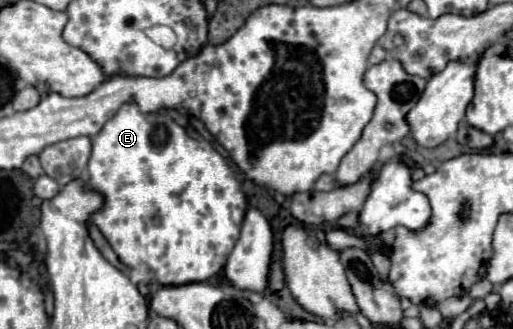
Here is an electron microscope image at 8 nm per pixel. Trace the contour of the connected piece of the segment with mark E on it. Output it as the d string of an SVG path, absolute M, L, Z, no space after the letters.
M123 104L93 140L87 170L87 184L105 196L105 206L93 214L93 224L131 270L163 286L175 286L205 282L225 266L239 240L247 198L227 160L207 140L193 140L165 112L143 114L135 104Z

